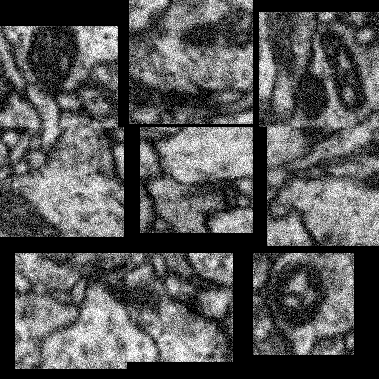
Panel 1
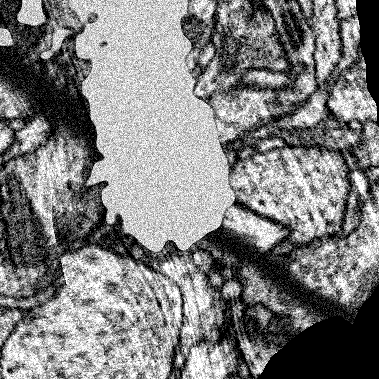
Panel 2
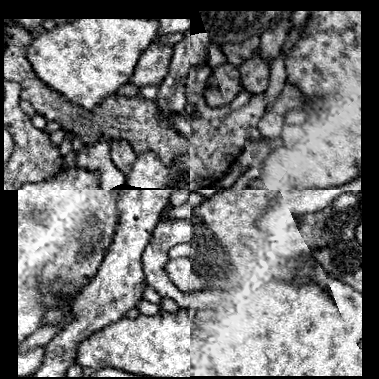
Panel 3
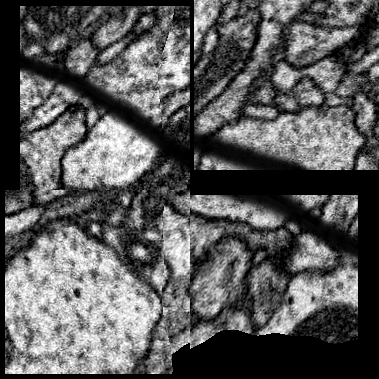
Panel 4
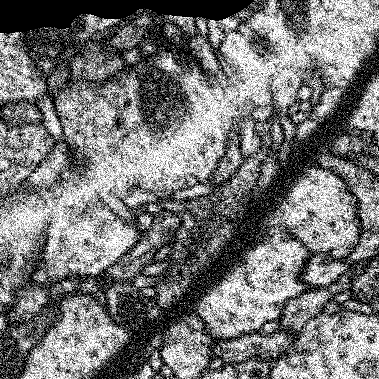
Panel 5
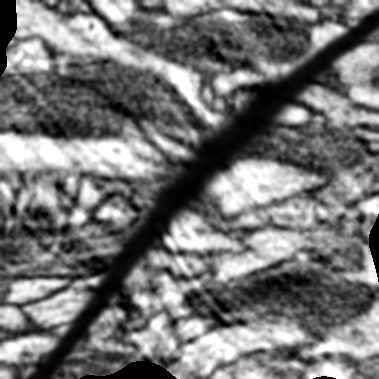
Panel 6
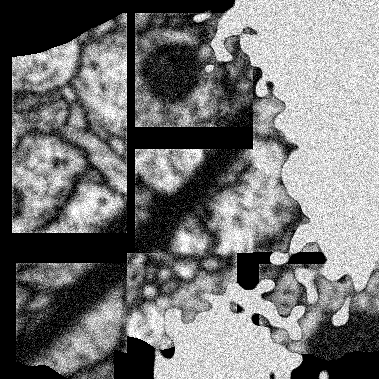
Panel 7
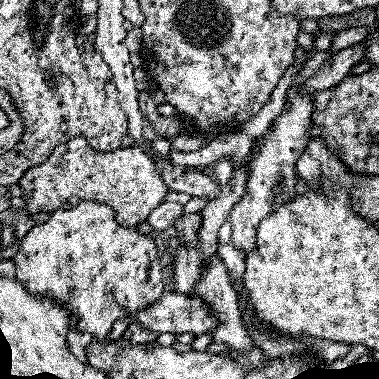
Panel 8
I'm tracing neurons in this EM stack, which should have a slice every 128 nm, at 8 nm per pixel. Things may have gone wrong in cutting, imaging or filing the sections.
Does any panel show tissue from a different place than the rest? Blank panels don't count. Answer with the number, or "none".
6

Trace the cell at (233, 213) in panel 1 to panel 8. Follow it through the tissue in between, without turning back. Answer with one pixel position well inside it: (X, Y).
(81, 255)

